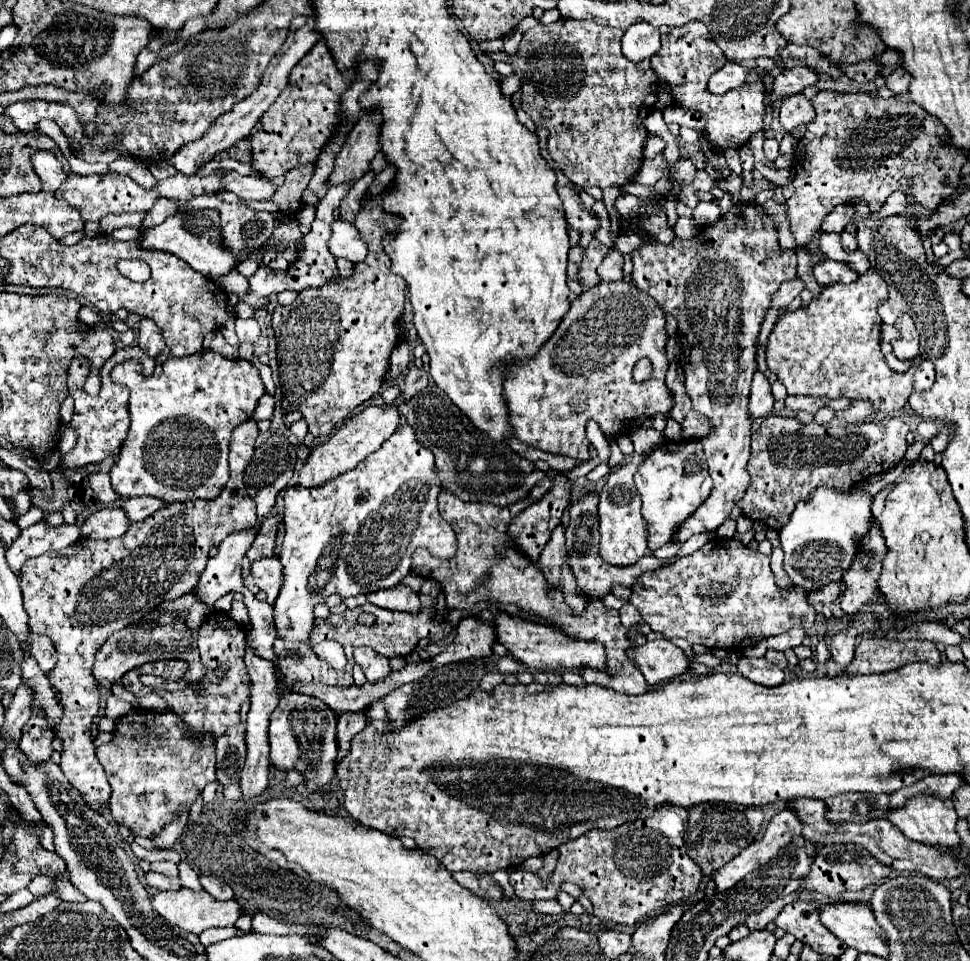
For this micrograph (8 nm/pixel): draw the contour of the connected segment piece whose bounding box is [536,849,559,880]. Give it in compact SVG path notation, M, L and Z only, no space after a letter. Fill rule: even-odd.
M554 849L548 854L543 856L545 865L543 866L542 869L536 872L536 874L538 874L538 876L542 878L542 880L546 880L546 878L548 878L548 874L550 874L550 872L554 870L554 868L556 867L558 857L559 852L557 849Z

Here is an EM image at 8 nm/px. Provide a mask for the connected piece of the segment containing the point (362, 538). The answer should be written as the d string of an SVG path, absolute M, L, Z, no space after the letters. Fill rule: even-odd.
M406 422L396 428L396 432L380 446L380 450L362 460L352 472L346 472L336 480L314 488L288 488L284 494L286 534L282 552L278 556L284 566L284 584L274 602L274 624L278 628L278 636L306 642L314 626L312 608L322 604L330 594L346 598L400 584L402 578L410 572L410 556L418 546L428 548L430 554L438 556L440 560L454 558L458 544L450 524L438 518L438 492L440 480L434 472L434 456L430 450L418 444L414 430Z

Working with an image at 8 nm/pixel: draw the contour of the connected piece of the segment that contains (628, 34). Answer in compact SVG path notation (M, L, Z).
M632 24L622 36L622 52L628 60L640 62L660 50L660 34L650 24Z

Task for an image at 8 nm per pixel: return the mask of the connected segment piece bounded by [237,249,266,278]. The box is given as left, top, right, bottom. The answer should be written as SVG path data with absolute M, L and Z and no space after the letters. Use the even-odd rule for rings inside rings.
M266 249L261 252L253 253L245 261L238 265L238 271L246 278L249 278L254 272L262 266L262 258Z

